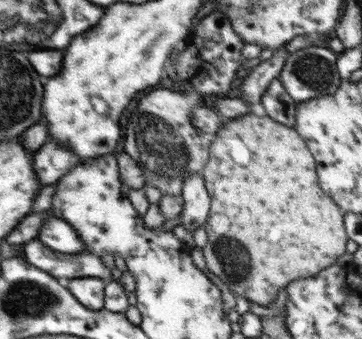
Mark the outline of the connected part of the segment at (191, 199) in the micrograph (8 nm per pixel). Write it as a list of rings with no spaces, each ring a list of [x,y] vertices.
[[[190,173],[182,184],[180,226],[193,231],[202,227],[208,216],[208,194],[200,173]]]

